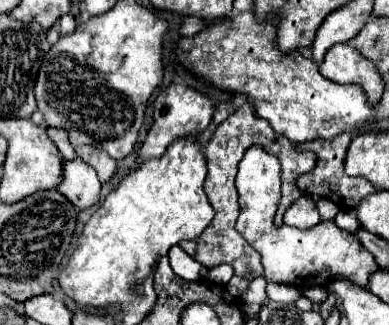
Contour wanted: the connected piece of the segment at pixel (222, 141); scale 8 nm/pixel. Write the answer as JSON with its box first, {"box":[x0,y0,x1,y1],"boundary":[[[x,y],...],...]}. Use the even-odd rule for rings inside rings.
{"box":[179,102,317,280],"boundary":[[[245,102],[239,110],[235,110],[227,120],[223,120],[217,126],[213,138],[205,146],[205,158],[207,158],[207,168],[209,168],[207,178],[205,178],[205,194],[207,194],[211,206],[215,208],[215,218],[203,230],[203,234],[195,238],[195,246],[193,246],[193,240],[181,240],[179,242],[179,246],[191,258],[201,262],[203,266],[213,268],[213,266],[219,266],[219,264],[231,264],[235,268],[235,274],[241,276],[241,278],[247,278],[247,280],[253,280],[259,274],[263,274],[263,266],[261,266],[259,252],[255,252],[255,248],[251,248],[247,244],[247,240],[235,230],[235,222],[237,222],[237,216],[239,216],[235,176],[237,176],[237,164],[241,162],[245,150],[253,144],[263,146],[269,154],[277,156],[279,162],[281,162],[281,202],[279,202],[279,210],[275,214],[275,224],[283,224],[285,210],[295,202],[295,198],[303,196],[303,192],[297,188],[295,180],[297,180],[297,176],[305,174],[305,172],[311,172],[317,166],[317,156],[313,152],[297,150],[295,144],[287,142],[287,138],[275,134],[271,124],[255,114],[253,104]]]}

